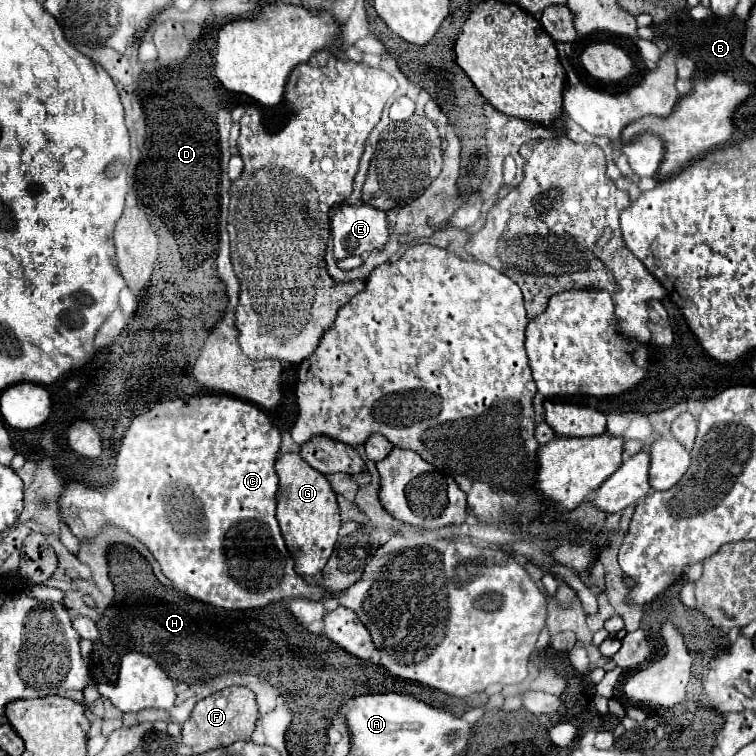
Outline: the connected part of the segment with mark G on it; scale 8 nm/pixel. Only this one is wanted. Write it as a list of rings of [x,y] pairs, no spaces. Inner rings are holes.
[[[284,453],[276,461],[276,473],[280,477],[278,487],[278,511],[276,519],[282,529],[286,547],[296,563],[298,575],[316,575],[332,555],[336,535],[340,529],[340,513],[336,503],[336,493],[332,491],[328,479],[314,471],[298,453]]]

